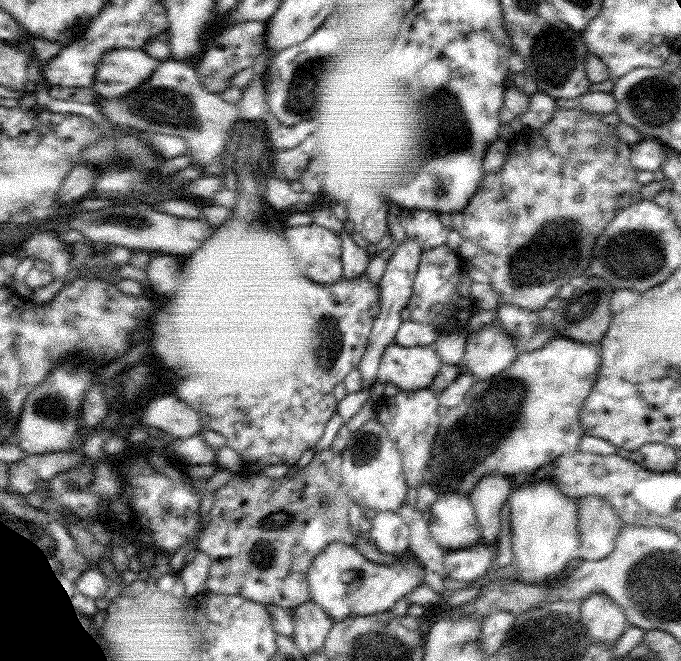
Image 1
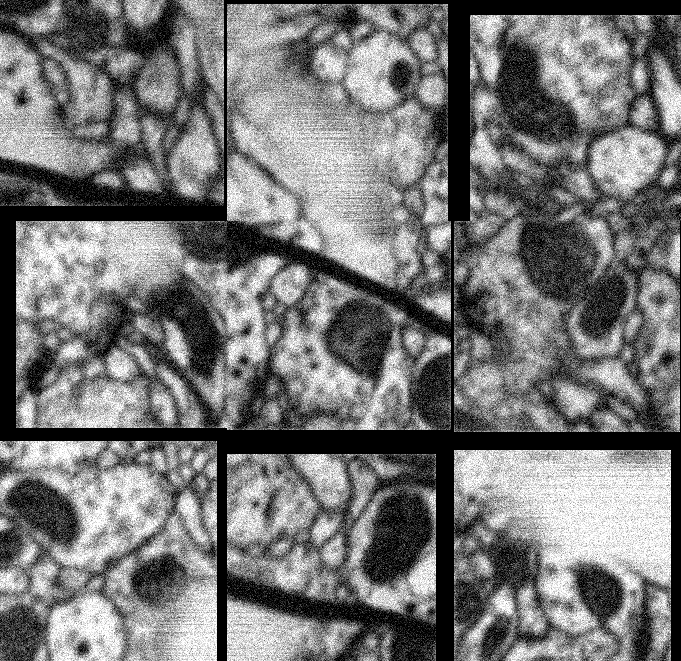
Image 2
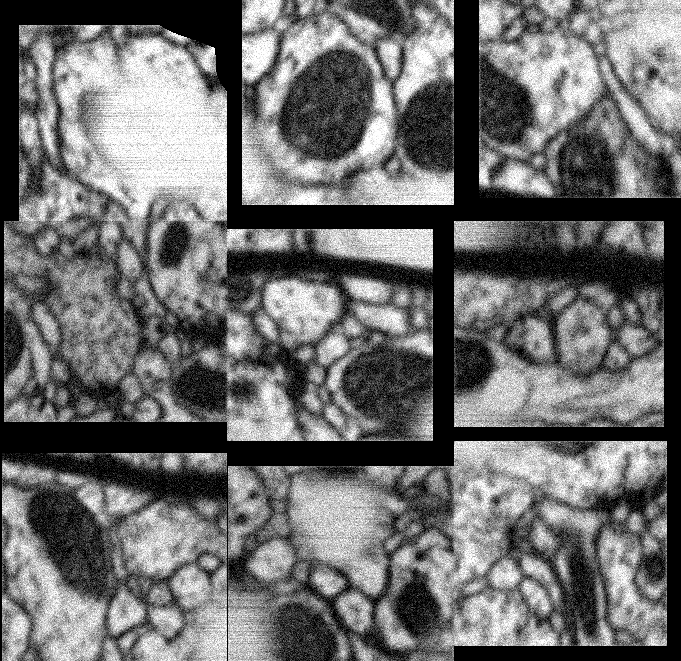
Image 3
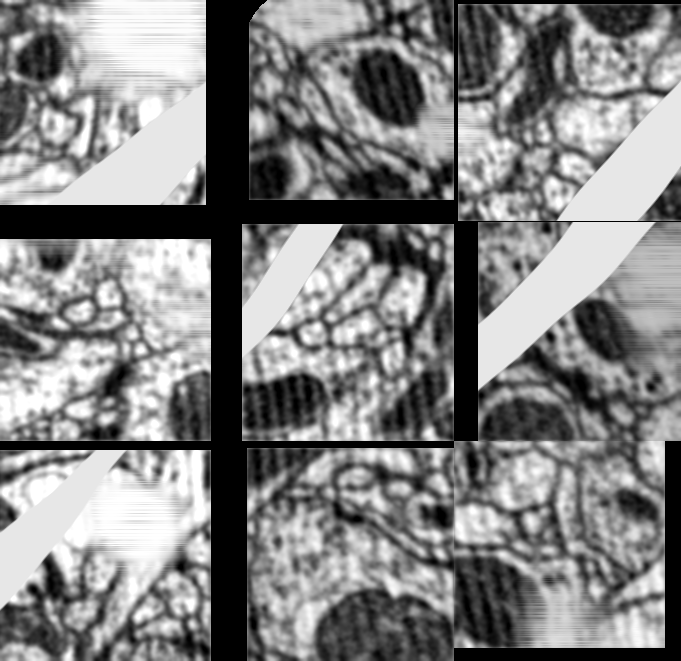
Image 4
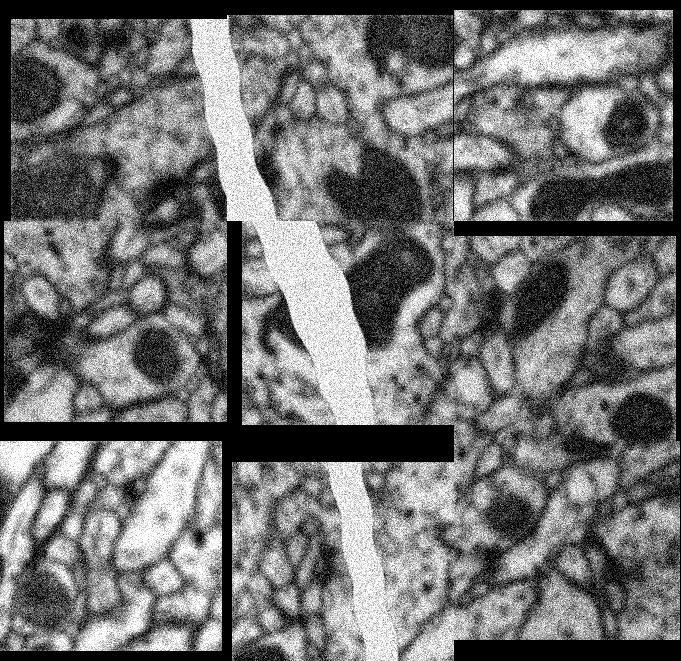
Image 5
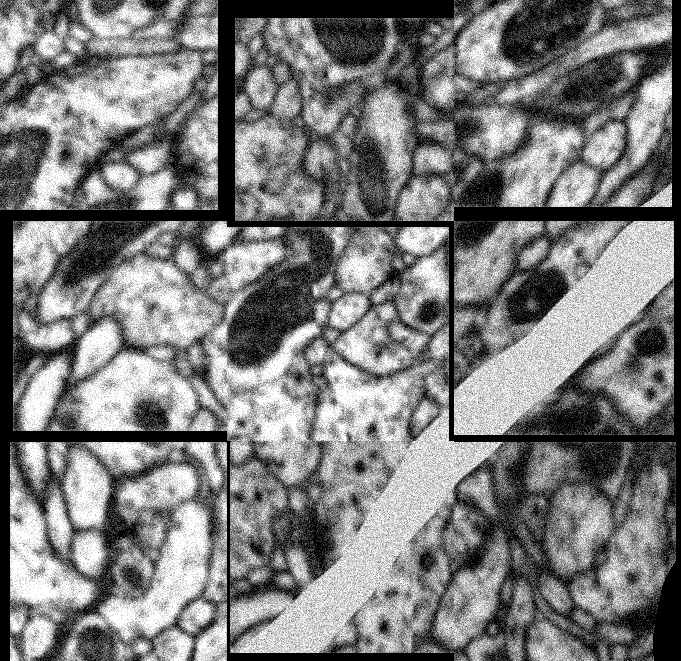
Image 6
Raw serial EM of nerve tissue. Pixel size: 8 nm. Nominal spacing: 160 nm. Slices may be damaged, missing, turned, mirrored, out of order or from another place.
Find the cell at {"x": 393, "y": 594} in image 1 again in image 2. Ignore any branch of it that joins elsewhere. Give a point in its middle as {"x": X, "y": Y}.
{"x": 84, "y": 635}

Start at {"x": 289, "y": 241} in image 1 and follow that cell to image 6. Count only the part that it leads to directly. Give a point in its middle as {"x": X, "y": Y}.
{"x": 241, "y": 265}

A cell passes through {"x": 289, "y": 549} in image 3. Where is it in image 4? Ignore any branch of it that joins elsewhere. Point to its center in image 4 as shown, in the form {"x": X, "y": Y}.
{"x": 57, "y": 128}

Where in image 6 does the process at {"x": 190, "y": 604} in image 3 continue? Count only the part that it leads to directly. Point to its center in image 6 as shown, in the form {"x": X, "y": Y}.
{"x": 348, "y": 310}

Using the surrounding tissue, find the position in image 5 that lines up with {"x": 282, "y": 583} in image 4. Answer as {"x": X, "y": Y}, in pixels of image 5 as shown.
{"x": 47, "y": 258}

